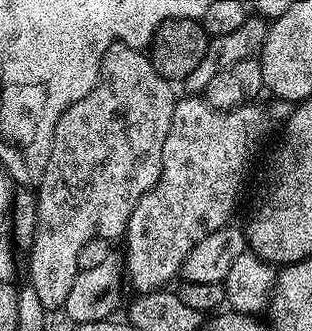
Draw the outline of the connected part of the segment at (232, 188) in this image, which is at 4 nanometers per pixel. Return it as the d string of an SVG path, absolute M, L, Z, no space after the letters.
M205 97L182 98L174 103L174 115L168 128L166 143L162 149L162 171L158 182L136 204L126 225L124 243L124 274L135 286L135 291L161 290L175 277L179 277L182 261L189 256L192 248L209 234L215 234L227 225L238 206L246 173L250 170L250 149L262 138L266 130L266 118L258 110L227 113L217 110Z

